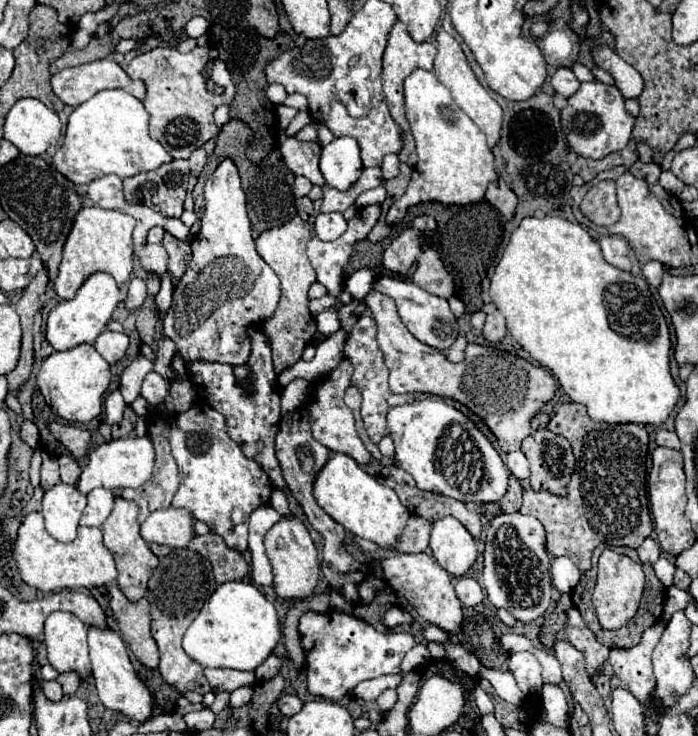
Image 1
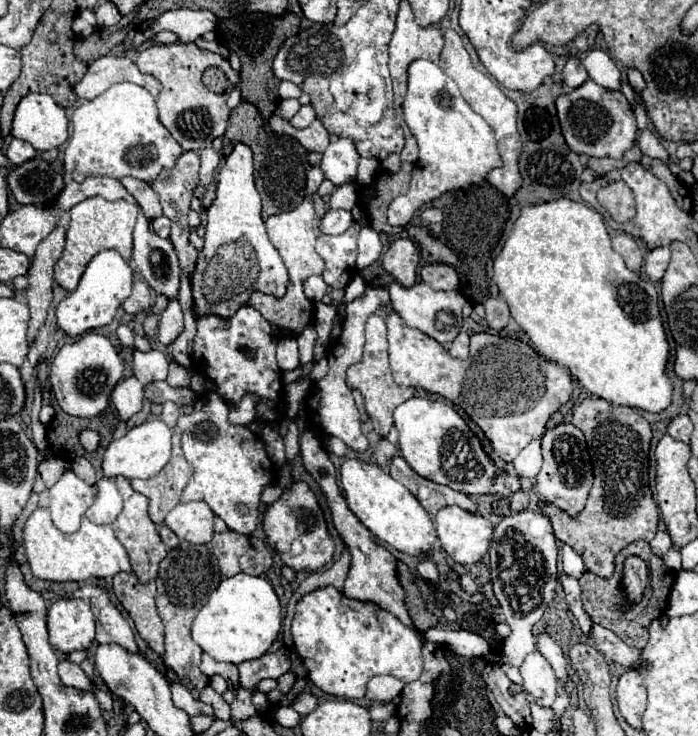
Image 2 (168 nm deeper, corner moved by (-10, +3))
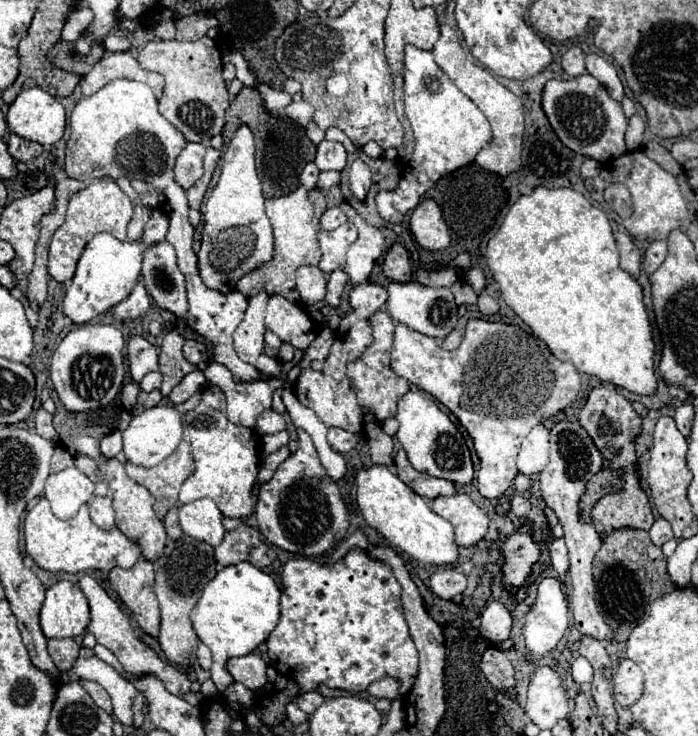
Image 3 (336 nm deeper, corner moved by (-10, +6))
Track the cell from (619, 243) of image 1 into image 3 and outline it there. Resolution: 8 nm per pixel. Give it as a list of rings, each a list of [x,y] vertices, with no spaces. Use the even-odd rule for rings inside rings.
[[[615,233],[615,239],[617,239],[619,253],[621,253],[621,267],[629,271],[633,277],[637,277],[639,267],[641,267],[641,251],[637,249],[629,233]]]

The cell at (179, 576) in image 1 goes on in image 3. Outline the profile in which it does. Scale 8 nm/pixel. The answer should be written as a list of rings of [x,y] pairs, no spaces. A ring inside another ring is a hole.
[[[183,535],[181,539],[167,543],[165,553],[153,563],[153,567],[155,567],[155,595],[157,595],[159,607],[161,607],[161,633],[159,633],[161,649],[169,663],[191,667],[197,675],[197,681],[203,683],[211,675],[209,675],[209,671],[201,669],[197,663],[195,651],[199,645],[199,637],[195,635],[195,631],[191,627],[189,613],[195,607],[195,603],[199,601],[199,595],[203,595],[203,587],[217,573],[213,547],[203,541],[195,541],[195,539]]]

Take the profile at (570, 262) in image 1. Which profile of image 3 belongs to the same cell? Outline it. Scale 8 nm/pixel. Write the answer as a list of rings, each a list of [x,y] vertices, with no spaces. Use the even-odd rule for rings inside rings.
[[[537,187],[537,189],[533,189],[531,195],[521,195],[517,199],[517,203],[509,209],[497,235],[487,245],[487,265],[493,273],[493,279],[499,283],[499,293],[505,299],[505,303],[525,321],[525,325],[529,325],[529,329],[549,347],[549,351],[557,359],[571,361],[579,373],[587,373],[591,377],[597,377],[601,383],[623,387],[635,395],[647,395],[647,397],[657,395],[657,377],[655,377],[655,363],[653,363],[655,343],[653,343],[653,329],[651,329],[649,313],[647,313],[647,307],[643,303],[643,287],[637,283],[637,279],[633,275],[629,275],[627,271],[623,271],[619,267],[619,251],[615,245],[615,237],[613,237],[607,215],[601,209],[597,209],[595,205],[591,205],[581,193],[577,193],[573,189]]]

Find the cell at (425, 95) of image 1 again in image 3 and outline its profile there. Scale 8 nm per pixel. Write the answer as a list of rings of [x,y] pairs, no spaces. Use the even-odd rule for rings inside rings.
[[[407,45],[405,47],[403,77],[405,77],[405,115],[407,115],[407,119],[411,123],[411,129],[413,129],[415,153],[413,153],[411,161],[405,165],[405,173],[401,177],[399,187],[395,191],[381,191],[375,197],[379,215],[389,223],[401,223],[405,213],[419,205],[419,201],[421,201],[421,197],[425,195],[427,189],[431,189],[441,177],[445,177],[445,175],[473,163],[477,153],[481,149],[489,147],[489,143],[491,143],[491,125],[489,125],[489,121],[485,119],[481,109],[467,95],[463,95],[455,87],[455,83],[441,71],[441,67],[435,63],[433,49],[421,51],[421,49],[413,47],[413,45]]]

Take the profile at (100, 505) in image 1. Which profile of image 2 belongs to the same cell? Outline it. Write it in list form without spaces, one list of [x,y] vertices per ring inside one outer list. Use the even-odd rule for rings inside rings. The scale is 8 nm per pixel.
[[[101,478],[97,486],[99,486],[99,492],[97,492],[93,506],[87,510],[87,518],[93,524],[111,524],[117,518],[119,510],[123,508],[121,494],[115,482],[109,478]]]

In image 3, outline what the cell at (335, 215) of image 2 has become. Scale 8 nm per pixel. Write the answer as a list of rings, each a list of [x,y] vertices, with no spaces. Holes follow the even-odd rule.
[[[333,207],[333,209],[327,209],[323,215],[321,215],[321,227],[325,231],[331,231],[339,225],[343,225],[347,221],[347,217],[343,215],[343,211],[339,207]]]

